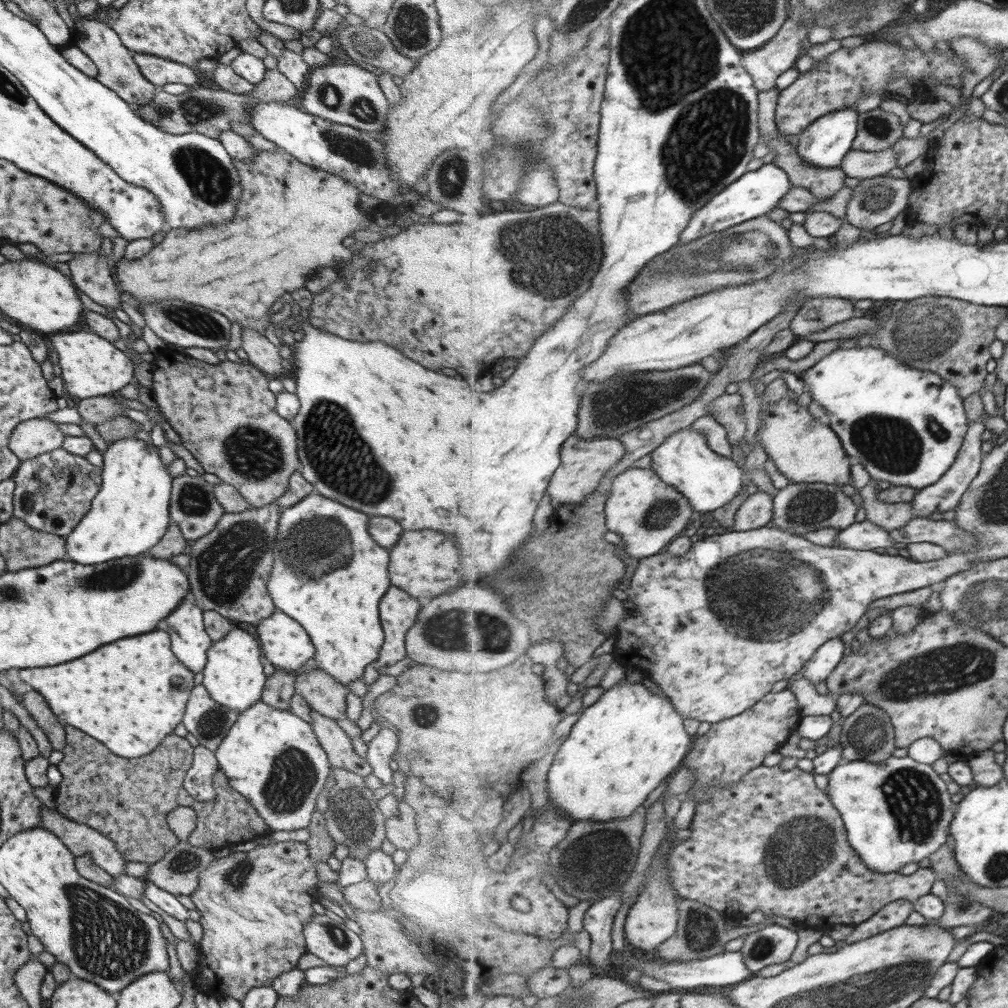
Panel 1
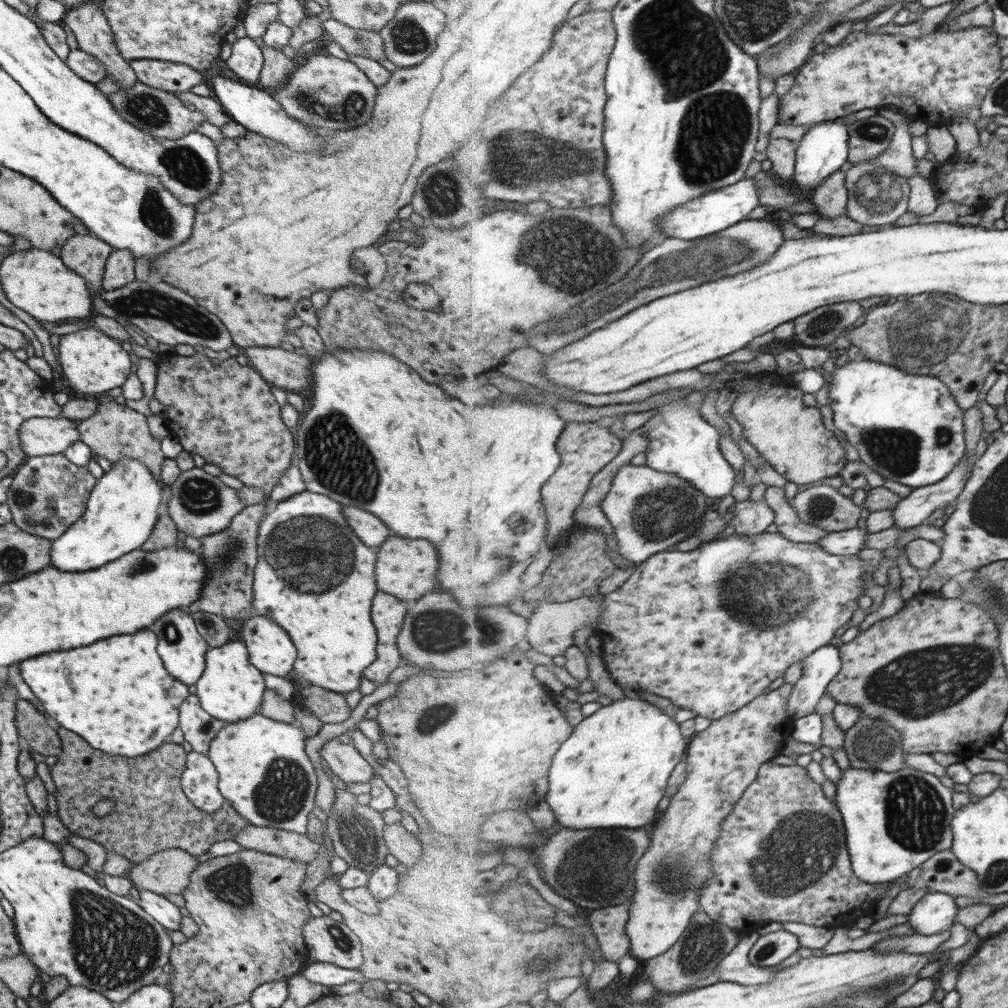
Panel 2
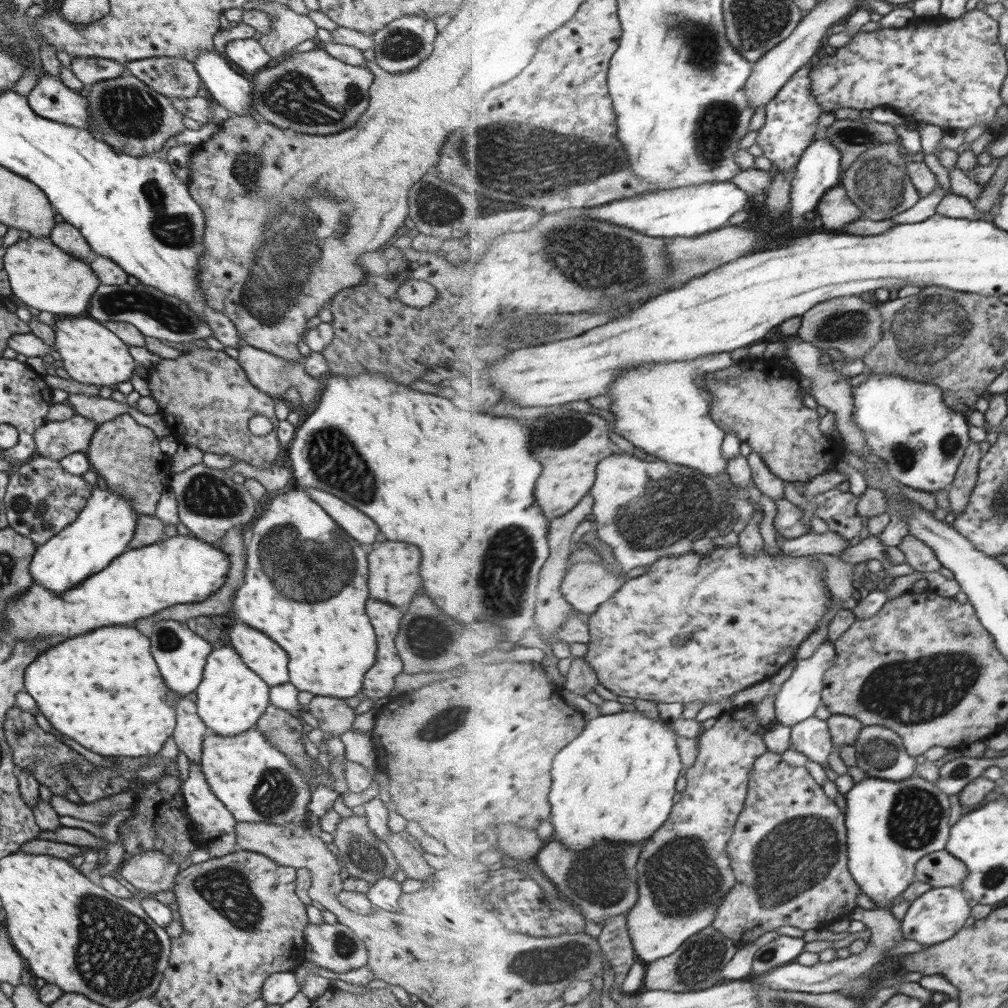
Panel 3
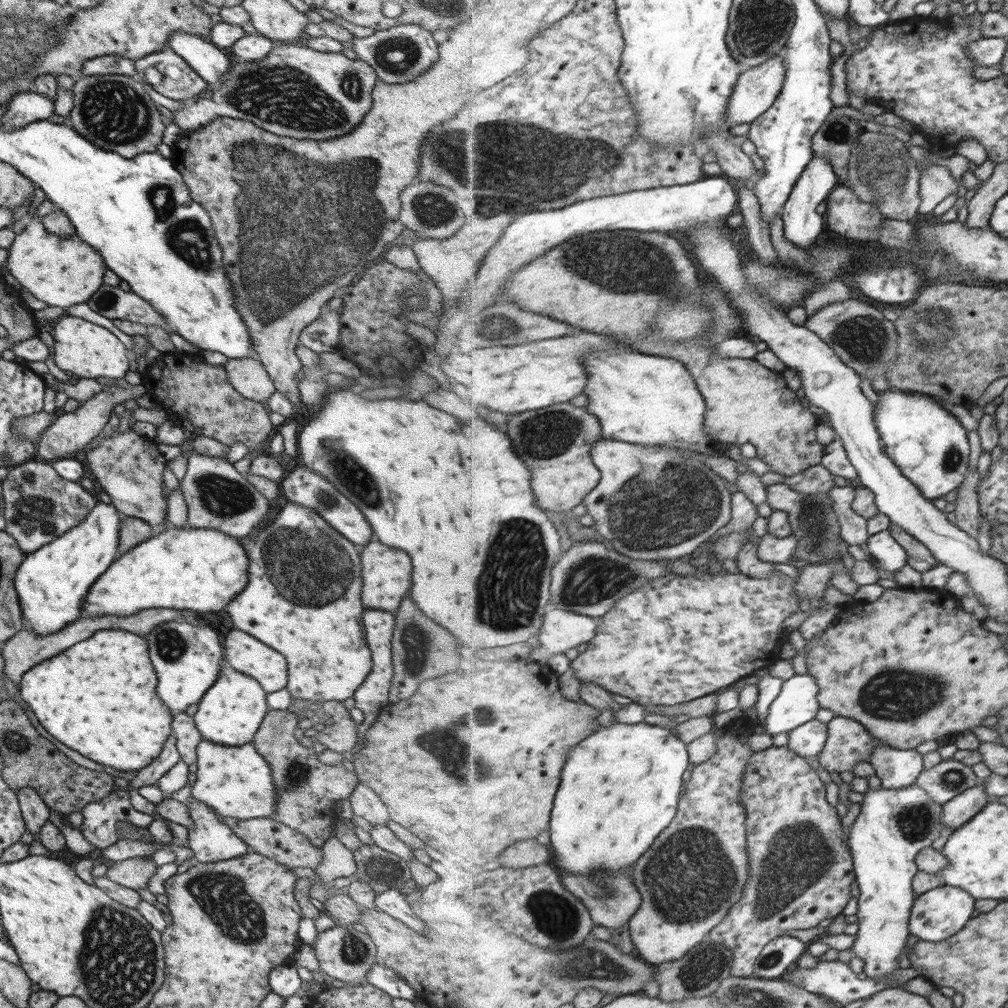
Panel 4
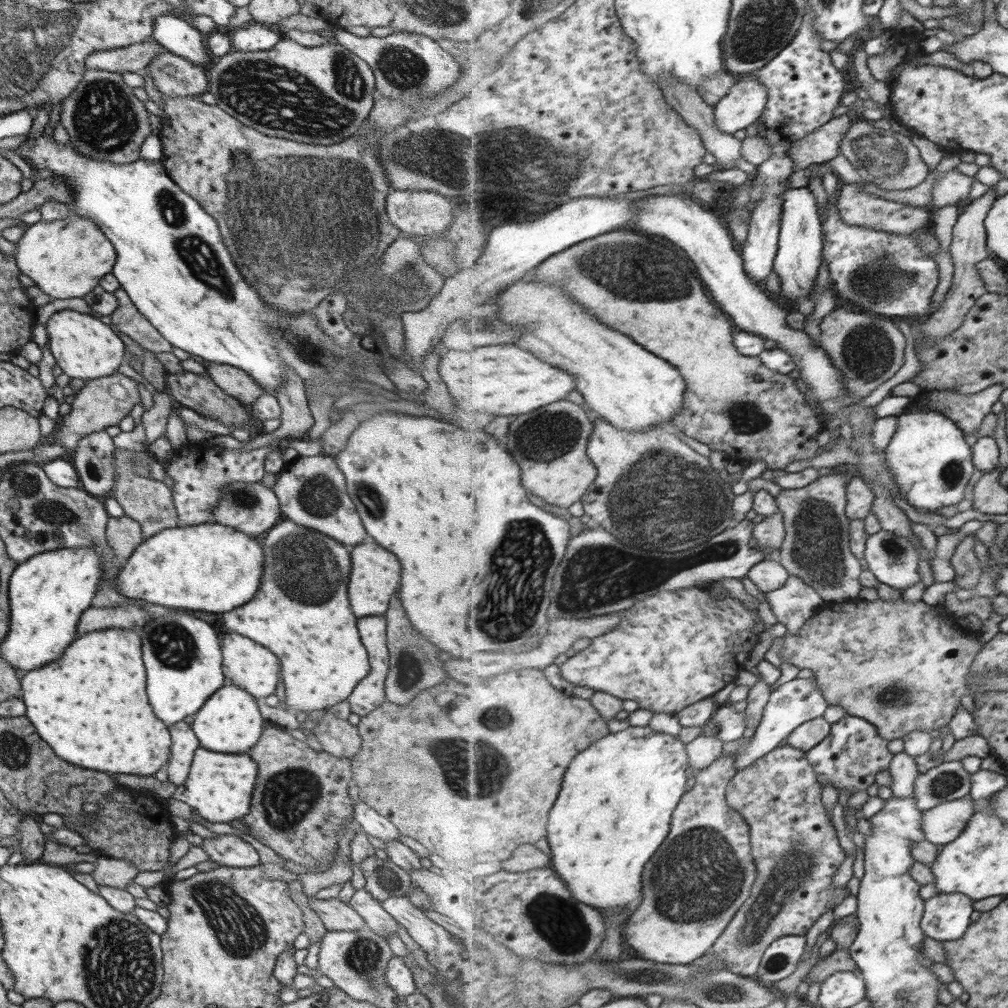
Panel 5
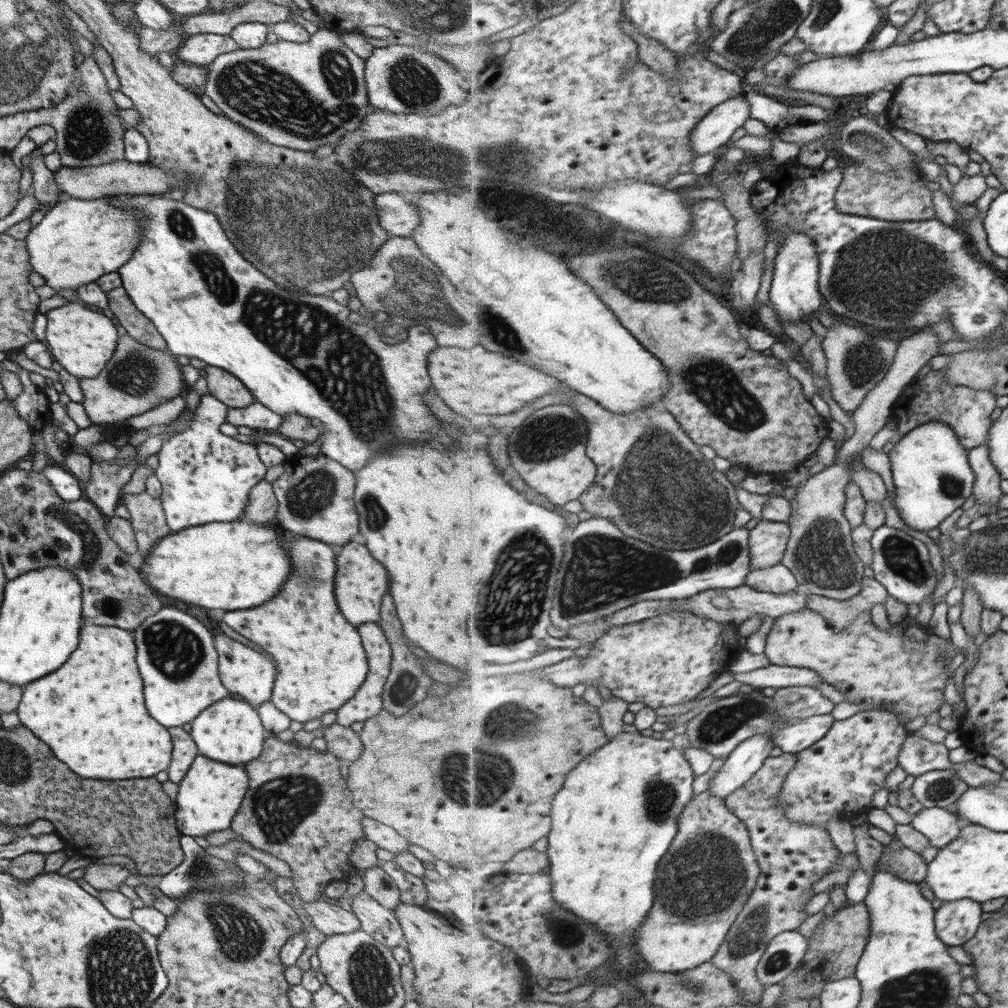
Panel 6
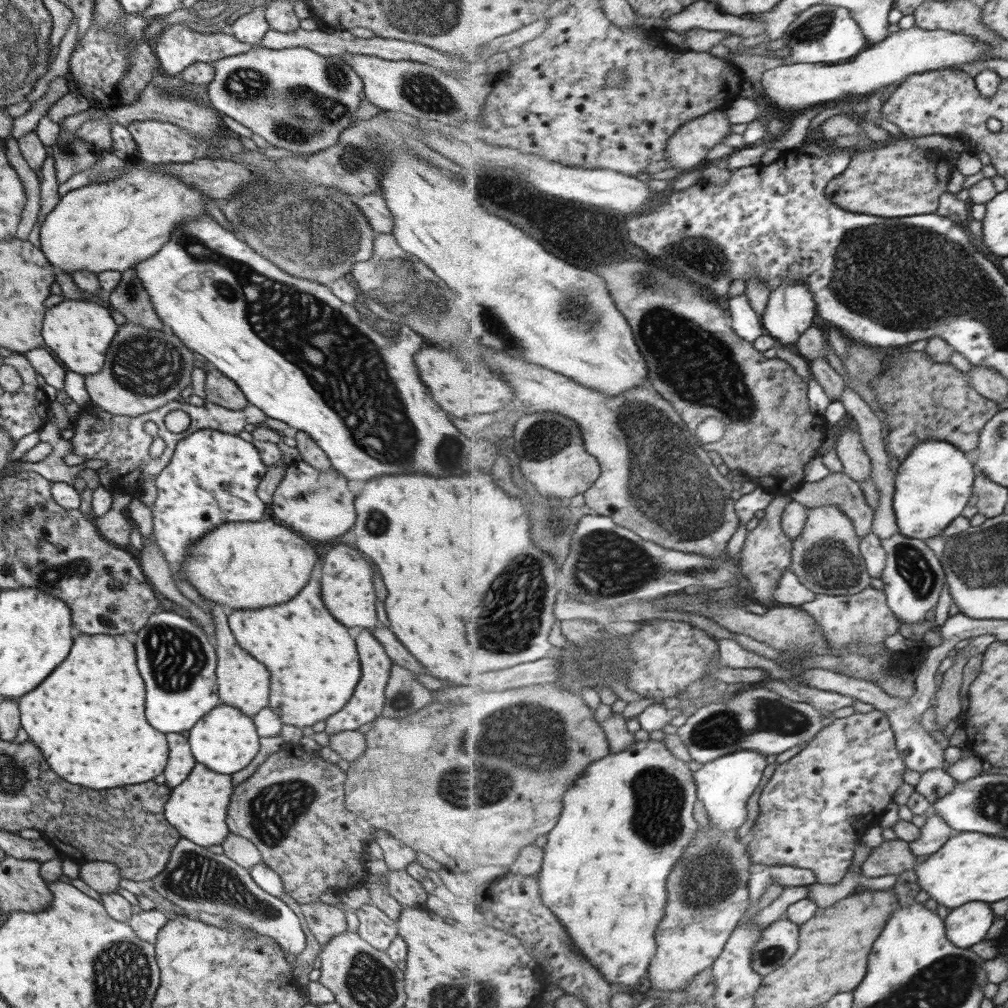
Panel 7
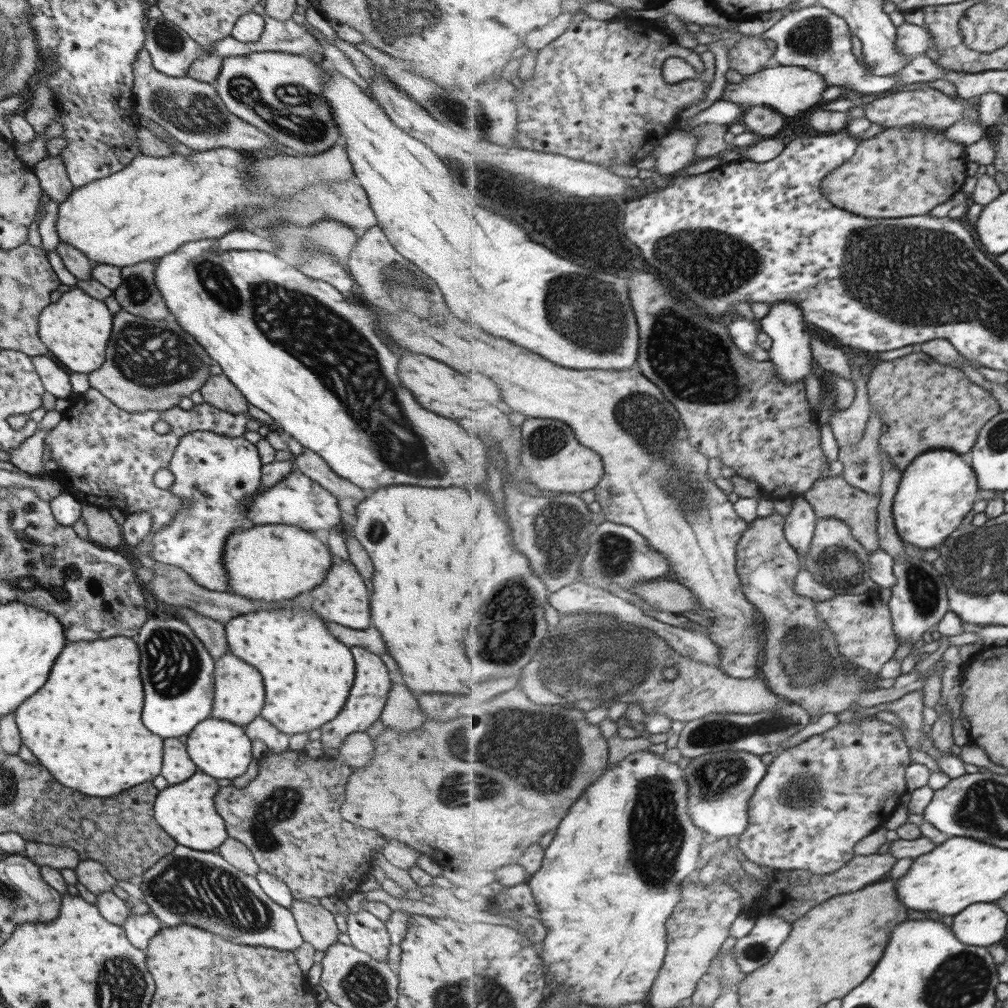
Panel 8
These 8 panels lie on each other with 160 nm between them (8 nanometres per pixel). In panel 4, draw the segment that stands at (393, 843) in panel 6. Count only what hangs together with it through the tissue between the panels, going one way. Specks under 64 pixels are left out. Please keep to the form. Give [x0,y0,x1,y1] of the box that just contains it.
[349,782,390,826]

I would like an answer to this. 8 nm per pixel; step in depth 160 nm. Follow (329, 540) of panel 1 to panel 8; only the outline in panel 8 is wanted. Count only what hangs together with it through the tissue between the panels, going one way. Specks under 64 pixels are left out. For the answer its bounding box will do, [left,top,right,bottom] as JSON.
[225,596,354,735]

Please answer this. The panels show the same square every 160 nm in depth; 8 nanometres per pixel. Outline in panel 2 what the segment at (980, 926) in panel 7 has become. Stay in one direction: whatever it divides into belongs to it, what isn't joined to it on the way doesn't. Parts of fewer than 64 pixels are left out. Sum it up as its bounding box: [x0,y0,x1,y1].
[909,892,961,935]

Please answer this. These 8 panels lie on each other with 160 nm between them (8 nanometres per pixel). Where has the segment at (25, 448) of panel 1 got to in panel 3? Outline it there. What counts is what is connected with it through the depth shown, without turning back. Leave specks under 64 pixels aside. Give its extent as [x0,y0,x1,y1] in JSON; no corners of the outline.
[34,415,98,459]

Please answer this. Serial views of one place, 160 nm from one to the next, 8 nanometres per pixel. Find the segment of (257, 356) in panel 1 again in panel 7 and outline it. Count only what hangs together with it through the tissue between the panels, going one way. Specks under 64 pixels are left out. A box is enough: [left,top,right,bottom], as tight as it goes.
[204,368,249,410]

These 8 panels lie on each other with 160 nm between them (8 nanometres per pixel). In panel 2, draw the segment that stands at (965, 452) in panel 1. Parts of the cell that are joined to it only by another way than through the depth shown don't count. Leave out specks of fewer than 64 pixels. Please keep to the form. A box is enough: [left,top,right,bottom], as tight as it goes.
[894,455,971,529]

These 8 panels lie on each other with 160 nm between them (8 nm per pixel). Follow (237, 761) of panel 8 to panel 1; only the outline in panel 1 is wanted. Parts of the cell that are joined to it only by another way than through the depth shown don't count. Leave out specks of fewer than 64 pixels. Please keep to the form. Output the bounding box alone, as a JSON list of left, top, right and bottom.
[201,625,267,714]

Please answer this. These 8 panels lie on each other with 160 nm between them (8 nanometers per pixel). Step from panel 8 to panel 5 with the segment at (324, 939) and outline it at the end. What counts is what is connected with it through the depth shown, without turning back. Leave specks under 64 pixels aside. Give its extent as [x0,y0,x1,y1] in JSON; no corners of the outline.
[310,897,366,931]

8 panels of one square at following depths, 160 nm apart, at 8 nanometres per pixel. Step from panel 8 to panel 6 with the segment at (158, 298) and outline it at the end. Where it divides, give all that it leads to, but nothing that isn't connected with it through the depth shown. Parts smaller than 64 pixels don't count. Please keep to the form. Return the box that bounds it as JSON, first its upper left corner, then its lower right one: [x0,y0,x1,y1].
[106,286,167,350]

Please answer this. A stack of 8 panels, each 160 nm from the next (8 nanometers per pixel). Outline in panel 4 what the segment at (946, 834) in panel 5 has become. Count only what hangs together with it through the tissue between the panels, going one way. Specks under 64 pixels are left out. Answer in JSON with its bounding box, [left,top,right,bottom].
[943,785,990,831]

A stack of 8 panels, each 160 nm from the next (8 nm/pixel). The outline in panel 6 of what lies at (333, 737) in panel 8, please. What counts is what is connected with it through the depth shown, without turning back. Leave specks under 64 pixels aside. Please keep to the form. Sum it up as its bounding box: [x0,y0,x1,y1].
[336,622,392,727]

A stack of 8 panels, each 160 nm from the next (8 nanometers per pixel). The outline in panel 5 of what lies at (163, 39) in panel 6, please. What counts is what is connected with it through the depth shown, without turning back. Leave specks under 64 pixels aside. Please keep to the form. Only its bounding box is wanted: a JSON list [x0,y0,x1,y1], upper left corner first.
[85,39,165,73]

